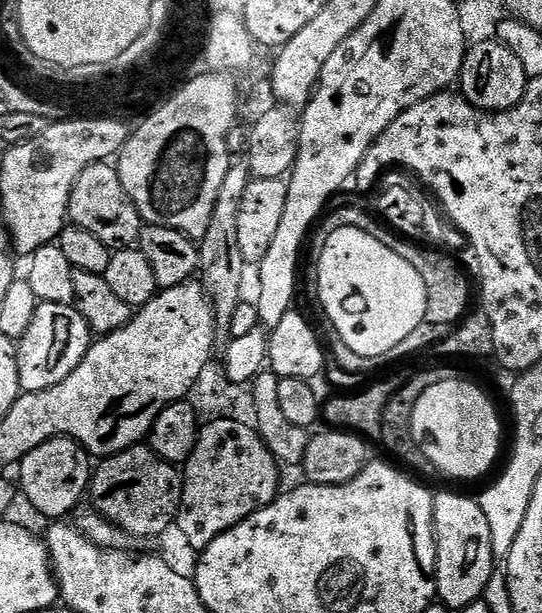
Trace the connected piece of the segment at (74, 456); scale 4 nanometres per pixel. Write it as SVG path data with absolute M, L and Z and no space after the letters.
M54 437L29 451L17 466L17 485L27 496L27 501L48 519L67 519L79 505L79 500L86 498L91 484L93 457L72 437Z

